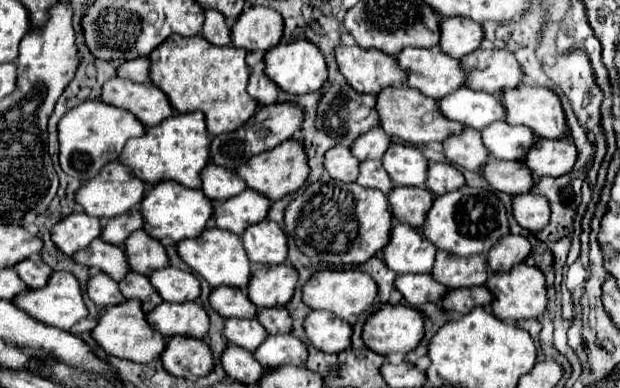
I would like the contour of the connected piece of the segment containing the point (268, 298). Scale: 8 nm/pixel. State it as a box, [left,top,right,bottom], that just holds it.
[247,262,299,308]

